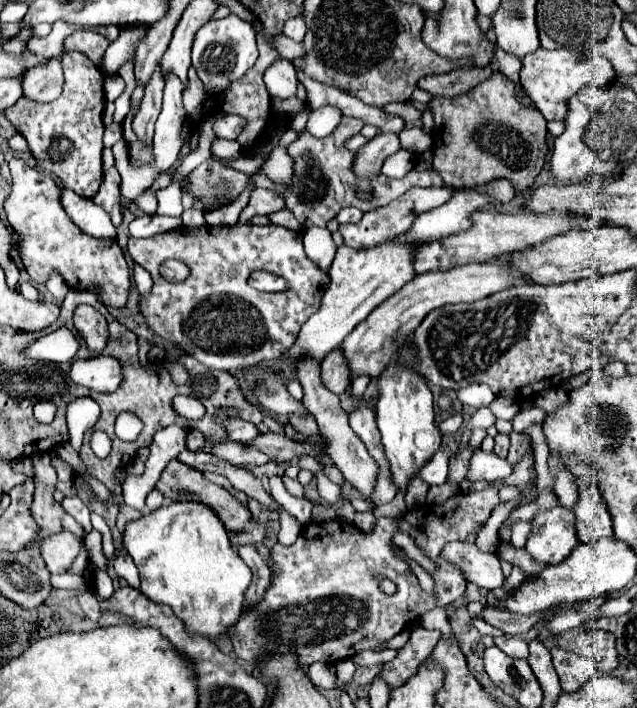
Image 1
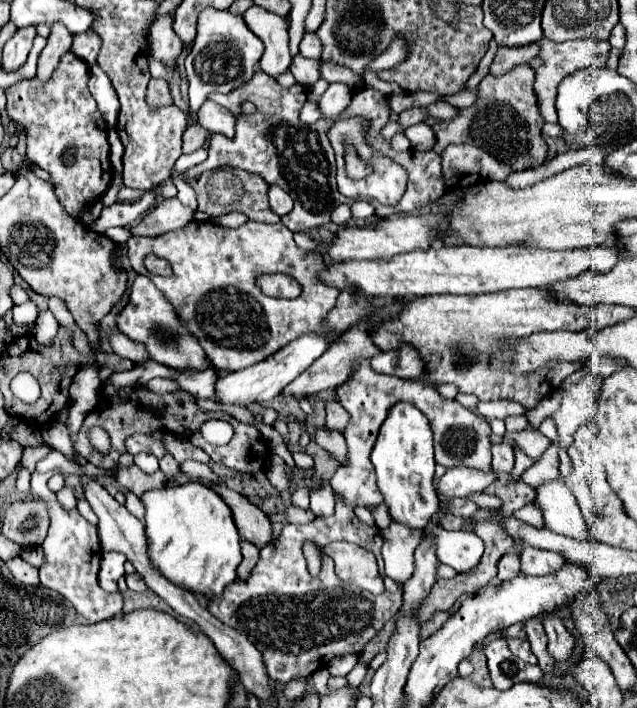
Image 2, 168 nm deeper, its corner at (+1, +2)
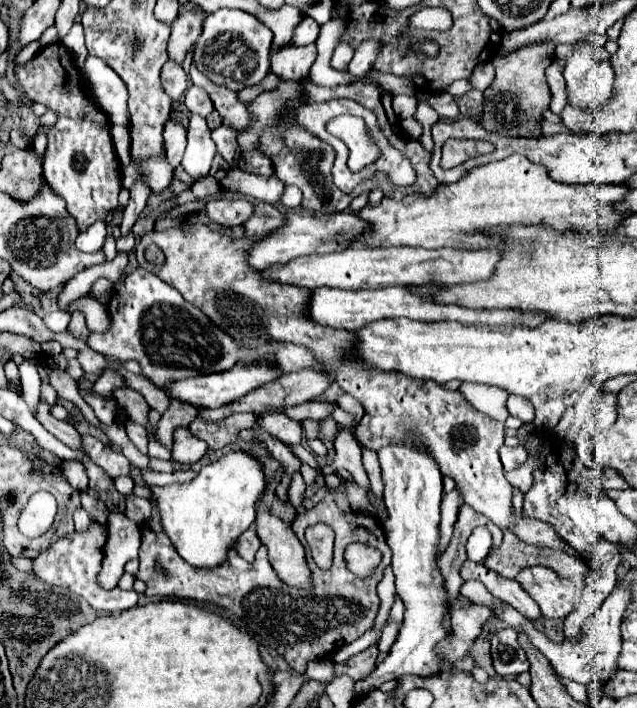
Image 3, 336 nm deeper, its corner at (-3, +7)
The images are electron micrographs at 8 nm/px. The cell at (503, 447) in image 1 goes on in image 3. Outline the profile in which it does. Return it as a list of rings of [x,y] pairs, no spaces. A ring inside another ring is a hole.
[[[516,445],[516,447],[502,447],[500,449],[500,459],[502,459],[502,465],[504,465],[504,471],[512,471],[516,469],[518,465],[526,463],[528,459],[528,453],[522,445]]]

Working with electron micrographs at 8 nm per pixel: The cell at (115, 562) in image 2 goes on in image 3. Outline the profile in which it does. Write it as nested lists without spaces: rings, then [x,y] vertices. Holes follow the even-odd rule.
[[[124,513],[108,515],[108,539],[103,547],[102,569],[98,573],[98,585],[102,589],[114,589],[124,573],[124,565],[138,557],[140,531]]]

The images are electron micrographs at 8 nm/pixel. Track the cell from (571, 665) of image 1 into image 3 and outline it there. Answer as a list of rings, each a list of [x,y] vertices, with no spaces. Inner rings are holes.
[[[524,567],[516,581],[540,605],[542,615],[548,619],[564,619],[574,609],[578,591],[572,581],[562,579],[550,567]],[[564,615],[564,617],[562,617]]]

